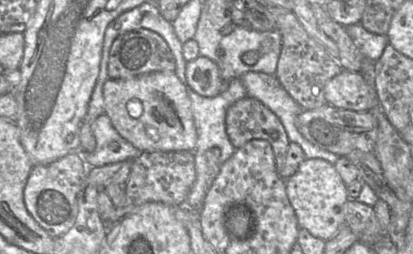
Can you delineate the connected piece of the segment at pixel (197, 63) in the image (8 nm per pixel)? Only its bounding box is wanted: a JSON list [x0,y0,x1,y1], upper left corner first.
[186,55,225,97]

